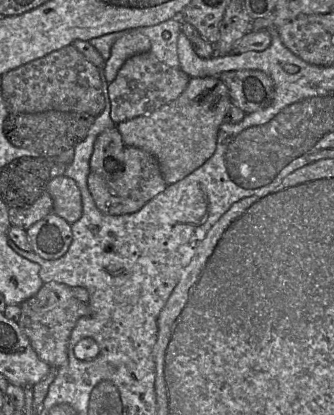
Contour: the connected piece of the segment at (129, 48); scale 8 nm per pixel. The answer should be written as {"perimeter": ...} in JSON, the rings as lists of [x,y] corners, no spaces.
{"perimeter":[[[126,29],[124,31],[127,33],[113,44],[111,56],[105,62],[105,76],[109,83],[116,79],[120,68],[127,59],[151,50],[151,42],[147,36],[137,29]]]}

